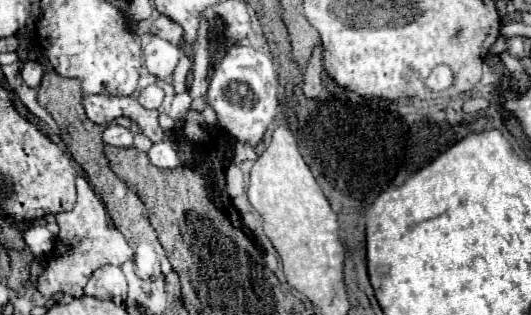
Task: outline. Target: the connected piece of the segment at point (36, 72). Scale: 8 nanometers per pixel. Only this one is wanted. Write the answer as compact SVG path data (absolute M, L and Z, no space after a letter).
M24 62L24 68L22 68L22 78L24 82L30 86L30 88L36 88L40 86L40 80L42 80L42 64L40 62Z

